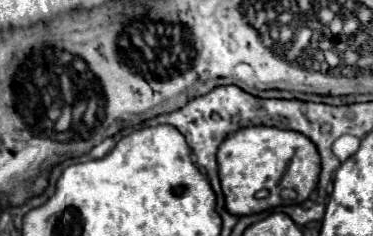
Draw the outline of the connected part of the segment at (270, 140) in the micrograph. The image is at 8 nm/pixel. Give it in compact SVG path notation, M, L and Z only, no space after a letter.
M245 127L237 131L221 143L217 163L225 209L237 217L281 207L283 189L295 189L299 201L309 199L321 171L321 157L313 141L297 131L281 131L277 127Z

